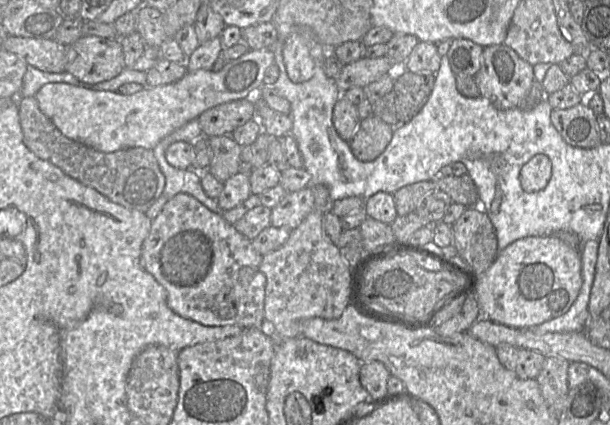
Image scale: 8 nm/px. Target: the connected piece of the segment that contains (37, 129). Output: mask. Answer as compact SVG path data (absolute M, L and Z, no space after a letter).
M34 96L18 97L17 104L24 144L38 158L50 162L61 169L66 175L85 186L95 189L112 202L124 206L127 209L134 209L145 213L161 196L166 180L152 150L135 147L111 153L97 151L64 136L50 121L50 119L40 110Z

